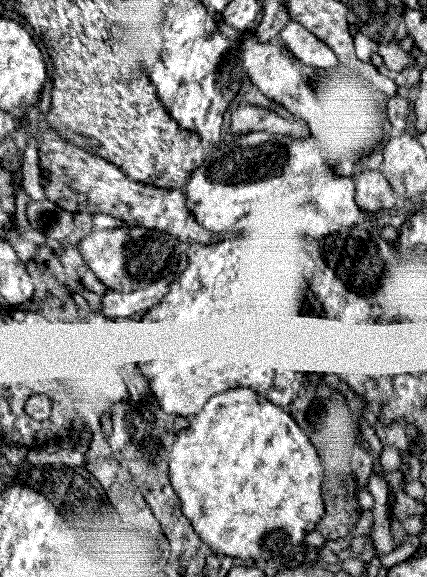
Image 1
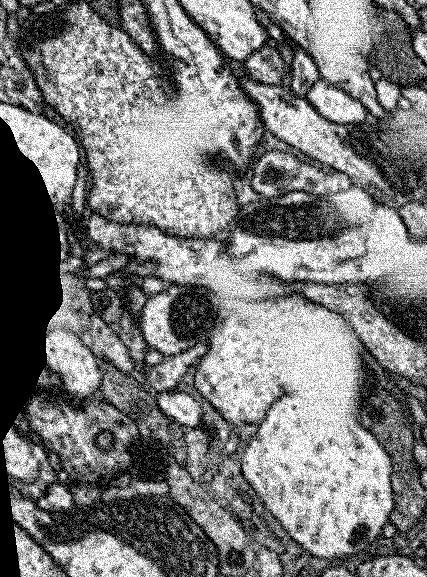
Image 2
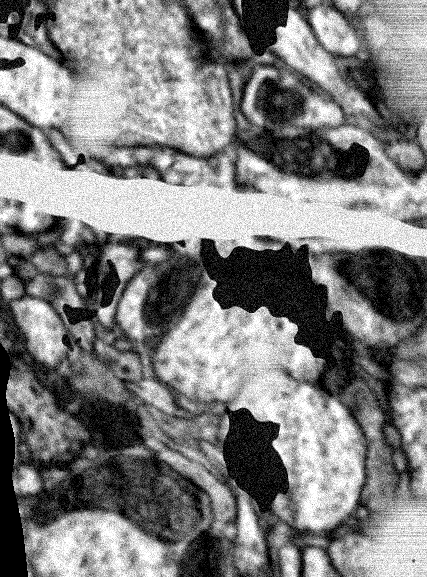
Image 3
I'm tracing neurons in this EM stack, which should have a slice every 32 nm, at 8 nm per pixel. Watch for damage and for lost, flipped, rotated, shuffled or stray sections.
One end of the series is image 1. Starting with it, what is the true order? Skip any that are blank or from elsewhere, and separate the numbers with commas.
1, 2, 3

